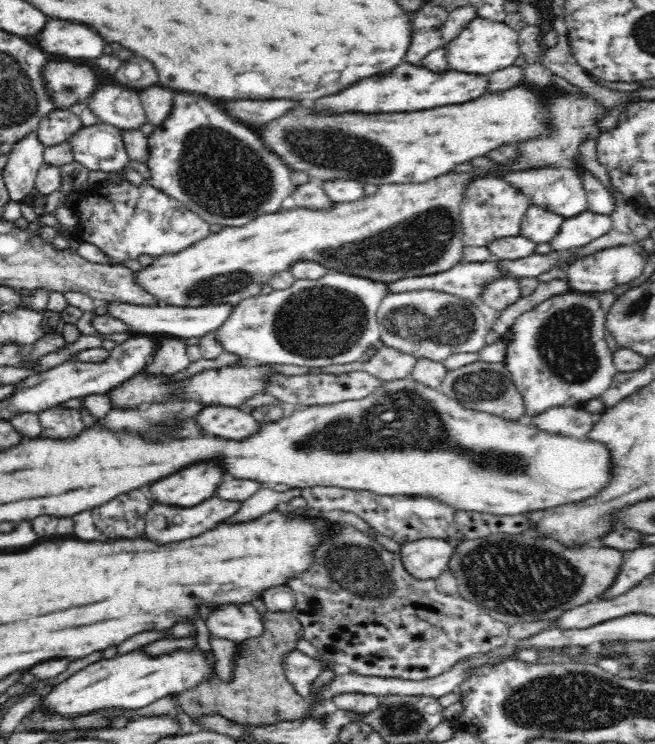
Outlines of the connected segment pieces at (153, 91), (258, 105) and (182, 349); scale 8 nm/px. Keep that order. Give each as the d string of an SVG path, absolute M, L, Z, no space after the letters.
M161 85L139 91L142 107L148 117L147 122L157 127L170 118L172 110L174 110L174 94L172 92L174 91Z
M238 100L228 102L226 110L230 116L248 122L248 124L262 124L274 118L288 114L294 106L300 106L298 100Z
M164 336L158 343L152 364L144 369L151 374L173 375L188 368L191 363L186 354L188 343L179 337Z

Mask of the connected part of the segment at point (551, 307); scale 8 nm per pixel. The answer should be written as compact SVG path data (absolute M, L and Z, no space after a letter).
M562 293L553 296L552 298L541 302L539 305L536 305L532 310L521 314L514 321L511 329L504 335L506 346L504 363L506 368L511 373L511 380L514 385L516 385L516 389L518 389L518 391L520 391L520 395L522 395L522 400L524 401L524 420L541 415L543 412L556 407L582 408L585 402L601 398L602 394L604 394L604 392L612 386L614 375L618 372L618 370L612 362L612 352L610 348L608 348L608 342L606 342L606 321L607 313L600 307L600 301L592 297L580 295L580 293Z

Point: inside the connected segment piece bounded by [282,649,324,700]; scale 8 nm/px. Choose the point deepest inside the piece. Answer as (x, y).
(300, 669)

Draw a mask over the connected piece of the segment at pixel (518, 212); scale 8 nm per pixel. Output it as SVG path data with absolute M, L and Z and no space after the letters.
M487 174L470 178L461 203L463 241L467 246L489 246L501 238L521 234L521 222L530 207L529 198L500 177Z

